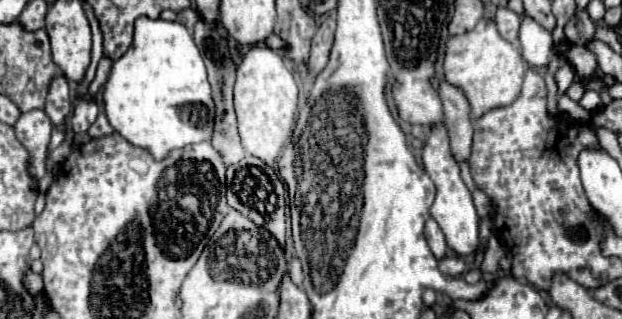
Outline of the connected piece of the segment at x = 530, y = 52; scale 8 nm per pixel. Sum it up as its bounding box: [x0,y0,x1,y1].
[520,17,554,69]

